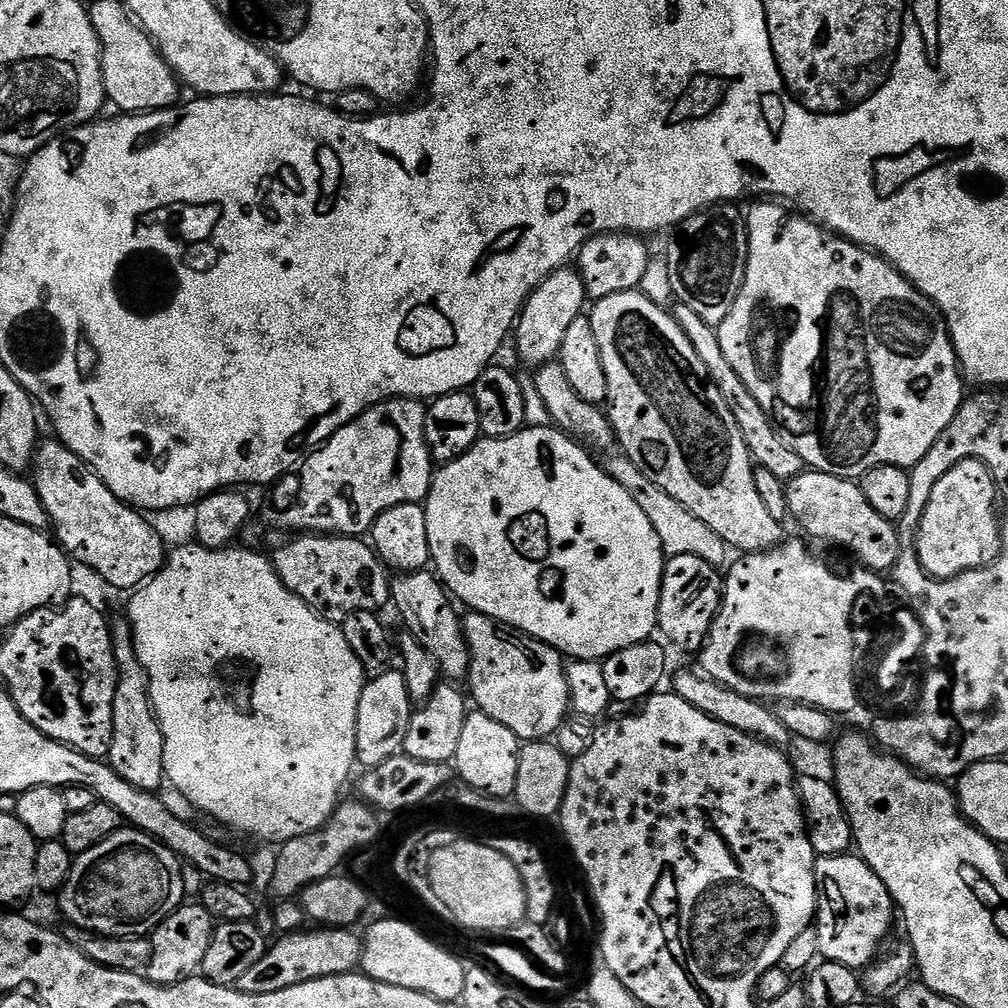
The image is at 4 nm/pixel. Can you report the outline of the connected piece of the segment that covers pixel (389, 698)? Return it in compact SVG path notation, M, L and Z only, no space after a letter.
M389 670L365 683L362 698L358 698L356 723L356 762L361 769L377 768L382 766L382 762L403 753L413 711L414 701L406 688L403 671Z

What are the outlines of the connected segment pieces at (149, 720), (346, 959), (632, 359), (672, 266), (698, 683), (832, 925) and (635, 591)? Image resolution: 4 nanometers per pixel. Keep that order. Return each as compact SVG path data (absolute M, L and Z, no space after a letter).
M120 618L120 620L113 619L110 627L112 629L112 649L116 659L116 689L114 690L114 734L106 760L117 774L126 778L126 782L130 782L130 786L138 786L138 790L159 793L160 787L166 781L164 735L160 724L156 721L156 712L152 709L152 687L142 662L138 662L138 654L132 641L132 625L128 623L127 619Z
M323 926L312 930L316 932L308 931L301 930L281 935L275 941L277 944L273 943L268 947L262 954L262 958L258 958L258 962L254 962L253 968L246 970L246 974L242 974L238 985L239 991L251 996L265 996L266 994L274 994L278 990L286 990L290 986L298 986L311 980L321 980L327 976L347 976L355 973L360 968L360 957L364 955L364 945L361 937L359 935L355 936L355 931Z
M639 290L610 294L606 298L595 301L591 308L590 319L594 326L594 338L598 338L598 350L602 354L602 370L606 370L606 386L608 387L606 415L612 422L613 430L616 431L616 438L623 455L629 456L634 462L634 466L638 466L638 470L642 470L646 474L646 478L650 478L658 487L666 490L666 494L670 494L670 498L674 498L674 502L686 506L686 510L690 510L690 514L694 514L694 518L706 522L706 526L710 526L710 530L714 530L714 534L723 538L729 549L741 548L739 551L747 554L749 552L766 552L768 549L776 547L785 539L786 533L782 530L784 529L782 524L775 521L773 515L766 510L762 496L758 494L758 488L755 486L756 468L750 450L746 446L746 438L742 438L742 430L738 426L726 398L722 398L722 390L718 390L706 362L702 362L702 358L698 358L698 350L690 344L690 338L686 336L682 326L678 326L675 315L667 307L650 302L650 298L646 298Z
M735 203L713 204L702 212L696 212L689 220L679 225L678 233L684 241L676 244L666 253L673 297L679 303L690 306L698 318L708 324L719 326L730 314L734 302L744 285L748 265L748 217L739 212Z
M684 668L672 680L671 691L678 698L682 698L682 702L690 702L690 706L694 706L694 710L702 710L702 714L710 714L710 718L726 722L728 726L734 726L736 730L757 736L768 744L788 746L784 744L793 743L792 732L786 730L786 726L782 726L782 722L777 718L775 711L767 703L752 700L749 696L743 696L734 690L724 688L716 680L705 676L703 671L695 671L691 672L690 669Z
M859 855L822 856L816 862L816 918L814 927L818 932L819 955L824 960L833 960L847 968L863 970L881 955L880 947L892 932L892 919L897 919L898 908L892 902L892 895L886 890L882 878L870 870Z
M525 426L521 428L520 431L514 433L513 436L507 436L506 438L498 438L497 440L481 438L477 440L475 446L470 450L466 450L466 454L462 454L458 458L447 461L443 466L435 469L432 478L432 488L428 492L428 499L423 501L423 506L424 513L426 514L426 534L430 538L431 563L434 565L434 571L436 575L440 577L441 582L444 583L444 587L448 589L449 593L451 593L461 605L463 605L462 603L465 604L465 609L473 612L481 612L490 618L494 618L498 622L508 624L511 628L522 630L526 635L540 640L543 644L548 644L551 648L555 648L556 651L565 658L571 658L572 660L595 660L600 662L610 654L614 654L626 646L641 644L642 641L649 639L649 637L653 635L652 631L654 633L657 631L660 618L660 587L662 586L662 578L664 577L666 557L662 542L658 538L658 534L654 530L650 518L646 518L642 506L638 506L638 502L635 498L633 498L622 485L618 482L614 482L614 478L609 476L601 465L599 468L599 466L592 461L591 455L593 456L593 453L589 451L585 445L573 440L567 432L561 432L560 429L555 426Z

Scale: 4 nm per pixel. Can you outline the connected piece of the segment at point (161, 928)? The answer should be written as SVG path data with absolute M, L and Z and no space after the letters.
M199 902L185 903L171 912L159 926L150 934L152 941L152 957L146 969L147 979L153 984L181 984L184 980L193 979L200 972L202 962L206 958L206 950L210 950L210 942L214 931L212 915Z

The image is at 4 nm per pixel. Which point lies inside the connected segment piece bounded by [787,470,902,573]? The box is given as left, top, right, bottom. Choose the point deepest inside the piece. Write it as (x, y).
(832, 509)

